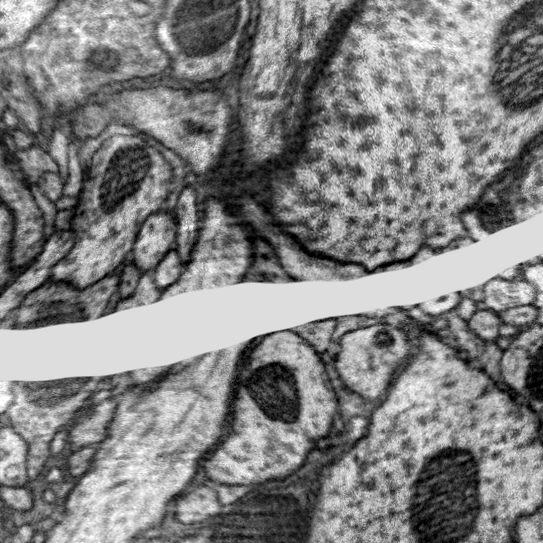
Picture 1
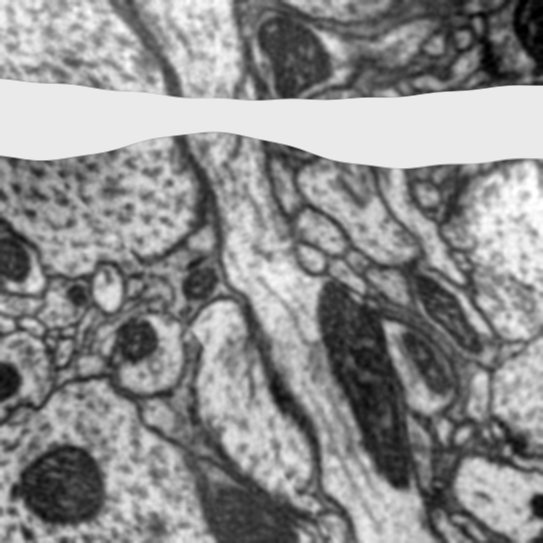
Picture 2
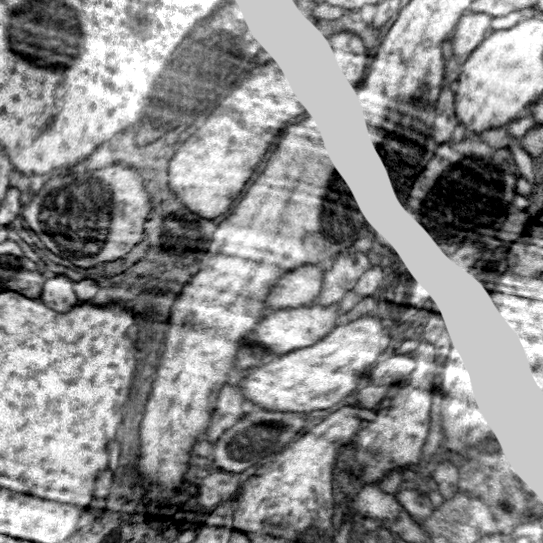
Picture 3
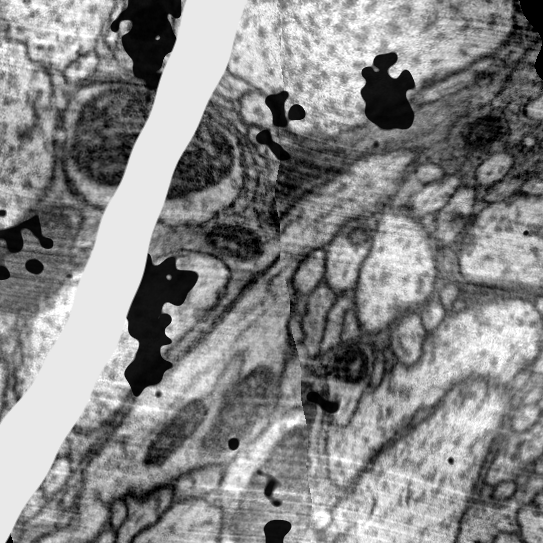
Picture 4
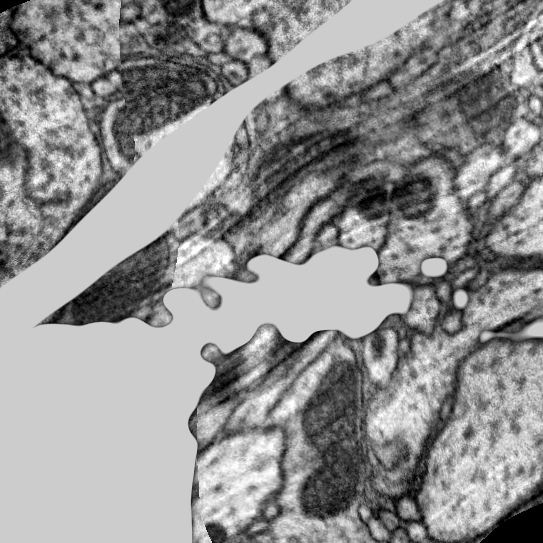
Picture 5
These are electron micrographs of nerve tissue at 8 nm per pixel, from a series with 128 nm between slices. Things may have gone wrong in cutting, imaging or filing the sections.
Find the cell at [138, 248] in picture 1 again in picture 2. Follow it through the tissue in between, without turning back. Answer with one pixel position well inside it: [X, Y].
[313, 228]

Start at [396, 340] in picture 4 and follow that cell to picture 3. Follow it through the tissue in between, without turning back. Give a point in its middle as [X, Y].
[390, 371]

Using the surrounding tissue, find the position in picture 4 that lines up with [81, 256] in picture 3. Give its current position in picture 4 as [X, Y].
[221, 144]

